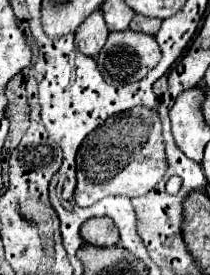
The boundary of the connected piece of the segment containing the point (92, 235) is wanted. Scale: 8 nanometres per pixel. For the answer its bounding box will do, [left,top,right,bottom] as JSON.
[81,218,119,246]

